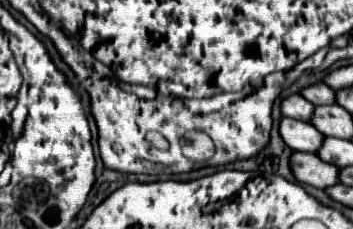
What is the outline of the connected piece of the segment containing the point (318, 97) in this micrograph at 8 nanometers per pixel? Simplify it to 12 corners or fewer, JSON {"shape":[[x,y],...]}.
{"shape":[[326,83],[302,89],[314,105],[334,105],[336,91]]}

